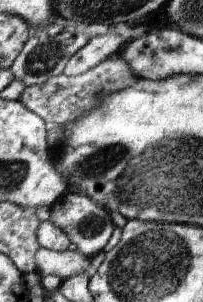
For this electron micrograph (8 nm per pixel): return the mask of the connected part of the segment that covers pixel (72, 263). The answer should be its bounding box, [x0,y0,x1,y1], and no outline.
[35,246,91,280]

